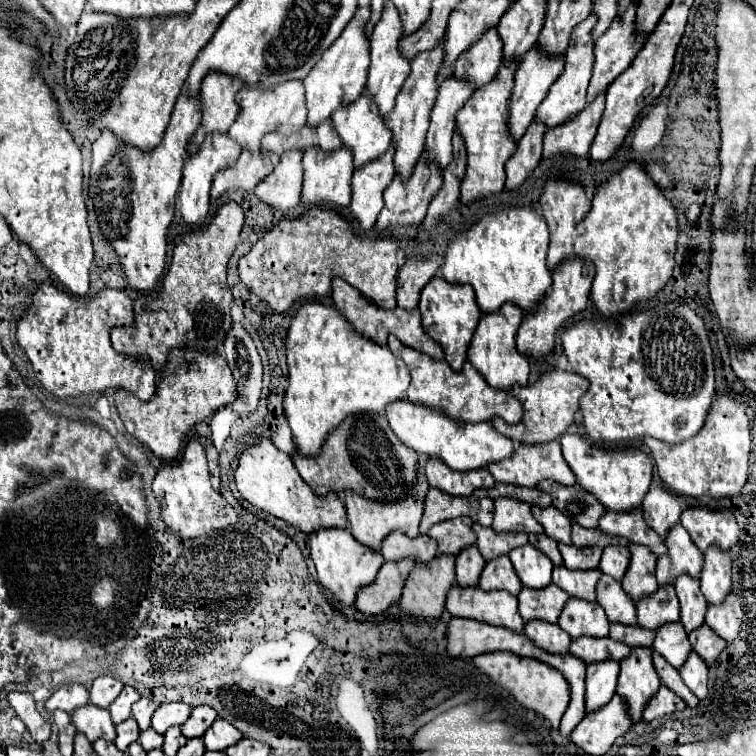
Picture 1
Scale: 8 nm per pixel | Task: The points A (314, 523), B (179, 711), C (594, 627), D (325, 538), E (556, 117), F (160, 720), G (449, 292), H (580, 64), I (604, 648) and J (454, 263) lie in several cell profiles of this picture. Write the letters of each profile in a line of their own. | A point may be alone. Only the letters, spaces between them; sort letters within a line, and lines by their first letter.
A
B F
C
D
E H
G
I
J

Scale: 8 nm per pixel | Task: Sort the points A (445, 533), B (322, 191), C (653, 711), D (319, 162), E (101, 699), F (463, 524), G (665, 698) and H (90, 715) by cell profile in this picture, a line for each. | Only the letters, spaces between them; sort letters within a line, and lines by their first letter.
A F
B D
C G
E
H

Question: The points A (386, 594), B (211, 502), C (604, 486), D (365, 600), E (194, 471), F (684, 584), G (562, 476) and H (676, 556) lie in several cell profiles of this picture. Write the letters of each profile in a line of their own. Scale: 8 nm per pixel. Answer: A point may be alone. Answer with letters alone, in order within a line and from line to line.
A D
B E
C
F
G
H

